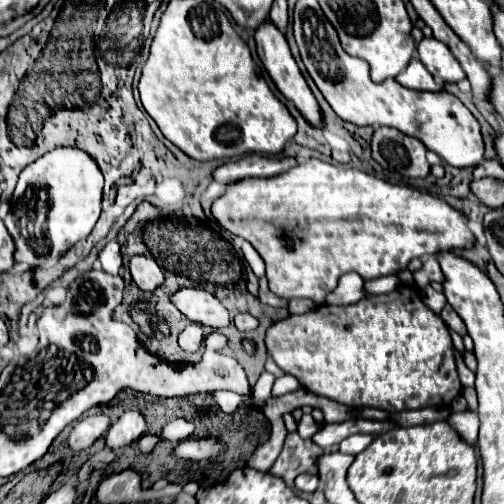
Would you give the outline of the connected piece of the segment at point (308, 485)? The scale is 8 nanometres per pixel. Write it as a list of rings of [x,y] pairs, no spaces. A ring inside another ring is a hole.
[[[302,473],[296,478],[296,488],[302,492],[314,492],[318,488],[318,475],[311,473]]]

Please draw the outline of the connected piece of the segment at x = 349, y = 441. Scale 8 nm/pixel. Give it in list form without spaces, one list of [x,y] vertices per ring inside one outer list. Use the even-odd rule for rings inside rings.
[[[354,434],[354,436],[348,436],[342,444],[340,444],[340,452],[346,452],[346,454],[360,454],[370,442],[374,440],[374,434]]]

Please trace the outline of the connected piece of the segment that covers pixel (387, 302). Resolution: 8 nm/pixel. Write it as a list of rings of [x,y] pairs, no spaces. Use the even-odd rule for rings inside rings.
[[[398,286],[394,292],[390,294],[380,294],[380,296],[370,296],[370,298],[364,298],[356,304],[350,304],[350,306],[330,306],[330,304],[322,304],[318,306],[316,310],[312,312],[306,312],[306,314],[300,314],[300,316],[288,316],[280,322],[274,322],[268,330],[266,330],[266,336],[264,336],[264,342],[266,342],[266,350],[268,350],[268,356],[290,376],[294,376],[302,388],[306,388],[308,392],[312,394],[318,394],[318,396],[326,396],[330,400],[336,400],[340,404],[346,404],[350,408],[364,408],[364,406],[370,406],[370,408],[378,408],[378,410],[386,410],[390,414],[394,412],[402,412],[402,410],[414,410],[414,408],[426,408],[426,406],[450,406],[452,400],[462,392],[462,386],[460,386],[460,380],[458,380],[458,374],[456,374],[456,364],[454,364],[454,356],[452,356],[452,340],[450,340],[450,334],[448,334],[448,328],[446,324],[442,322],[440,316],[436,316],[434,312],[430,312],[430,308],[426,308],[422,304],[422,296],[418,292],[418,288],[414,286]]]

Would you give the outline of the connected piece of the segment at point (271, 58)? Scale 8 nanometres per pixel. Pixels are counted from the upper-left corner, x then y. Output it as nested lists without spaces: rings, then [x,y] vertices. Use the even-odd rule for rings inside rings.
[[[266,22],[262,24],[260,28],[256,28],[254,32],[254,38],[256,38],[256,52],[258,52],[258,58],[262,60],[262,64],[266,66],[272,82],[276,84],[276,88],[298,108],[298,112],[304,116],[304,120],[312,126],[312,128],[322,128],[322,118],[324,118],[324,112],[320,108],[320,104],[316,102],[310,86],[306,84],[296,60],[292,58],[292,52],[288,48],[288,42],[284,38],[284,34],[278,32],[278,28],[272,24],[272,22]]]

